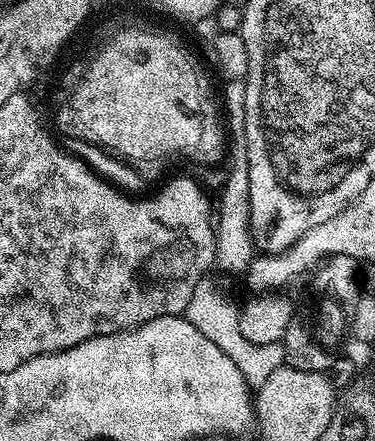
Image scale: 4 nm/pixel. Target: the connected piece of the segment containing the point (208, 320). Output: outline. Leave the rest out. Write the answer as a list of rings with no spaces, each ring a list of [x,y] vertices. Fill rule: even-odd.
[[[211,280],[200,281],[193,291],[185,310],[186,319],[189,323],[193,323],[193,327],[197,327],[210,342],[216,343],[217,347],[220,347],[221,351],[224,351],[225,355],[233,360],[233,363],[236,363],[237,369],[241,371],[242,377],[246,379],[250,388],[258,389],[264,385],[273,371],[284,364],[286,357],[282,344],[280,342],[252,344],[245,339],[240,329],[240,306],[233,301],[232,297],[223,288]]]

